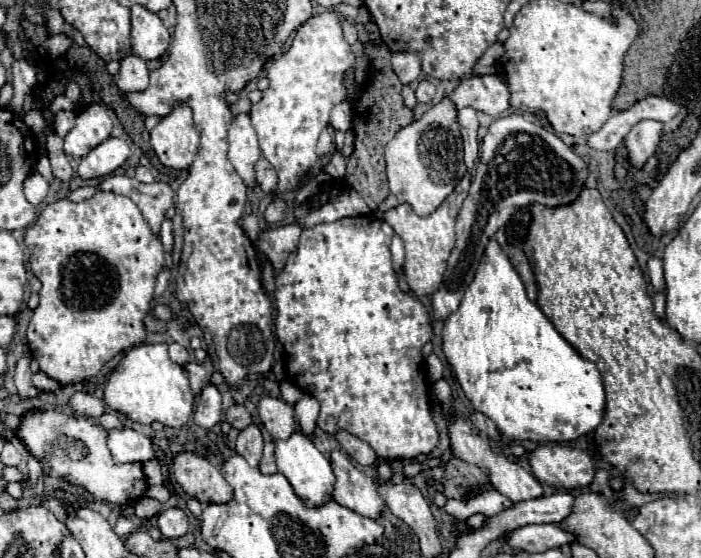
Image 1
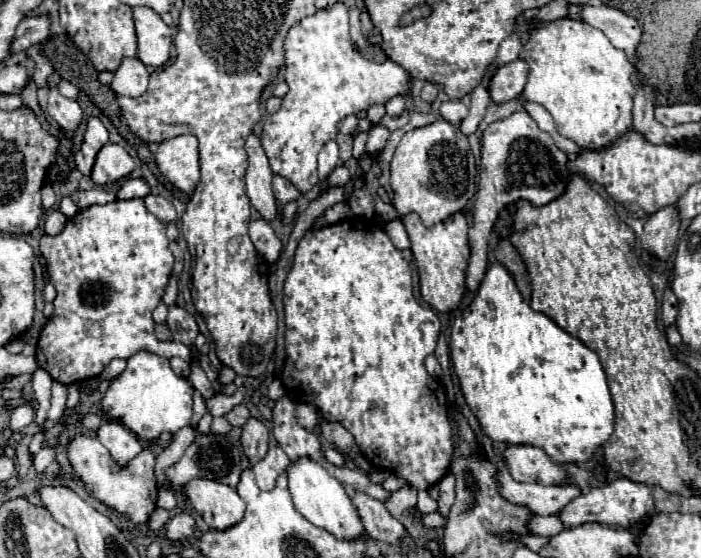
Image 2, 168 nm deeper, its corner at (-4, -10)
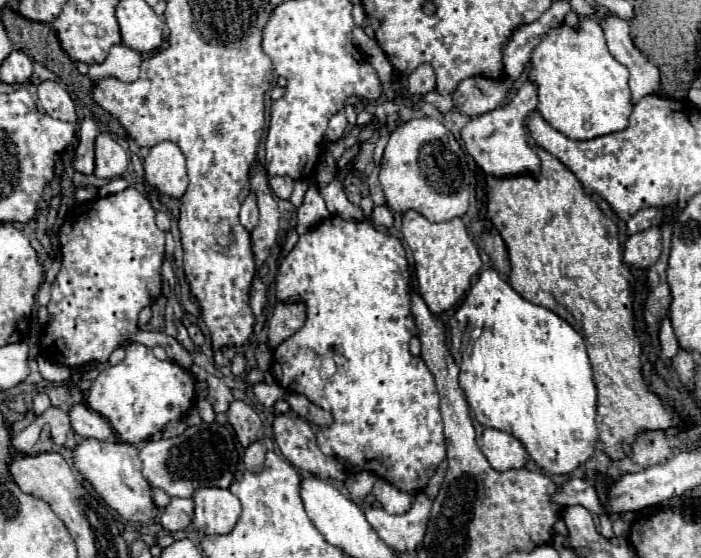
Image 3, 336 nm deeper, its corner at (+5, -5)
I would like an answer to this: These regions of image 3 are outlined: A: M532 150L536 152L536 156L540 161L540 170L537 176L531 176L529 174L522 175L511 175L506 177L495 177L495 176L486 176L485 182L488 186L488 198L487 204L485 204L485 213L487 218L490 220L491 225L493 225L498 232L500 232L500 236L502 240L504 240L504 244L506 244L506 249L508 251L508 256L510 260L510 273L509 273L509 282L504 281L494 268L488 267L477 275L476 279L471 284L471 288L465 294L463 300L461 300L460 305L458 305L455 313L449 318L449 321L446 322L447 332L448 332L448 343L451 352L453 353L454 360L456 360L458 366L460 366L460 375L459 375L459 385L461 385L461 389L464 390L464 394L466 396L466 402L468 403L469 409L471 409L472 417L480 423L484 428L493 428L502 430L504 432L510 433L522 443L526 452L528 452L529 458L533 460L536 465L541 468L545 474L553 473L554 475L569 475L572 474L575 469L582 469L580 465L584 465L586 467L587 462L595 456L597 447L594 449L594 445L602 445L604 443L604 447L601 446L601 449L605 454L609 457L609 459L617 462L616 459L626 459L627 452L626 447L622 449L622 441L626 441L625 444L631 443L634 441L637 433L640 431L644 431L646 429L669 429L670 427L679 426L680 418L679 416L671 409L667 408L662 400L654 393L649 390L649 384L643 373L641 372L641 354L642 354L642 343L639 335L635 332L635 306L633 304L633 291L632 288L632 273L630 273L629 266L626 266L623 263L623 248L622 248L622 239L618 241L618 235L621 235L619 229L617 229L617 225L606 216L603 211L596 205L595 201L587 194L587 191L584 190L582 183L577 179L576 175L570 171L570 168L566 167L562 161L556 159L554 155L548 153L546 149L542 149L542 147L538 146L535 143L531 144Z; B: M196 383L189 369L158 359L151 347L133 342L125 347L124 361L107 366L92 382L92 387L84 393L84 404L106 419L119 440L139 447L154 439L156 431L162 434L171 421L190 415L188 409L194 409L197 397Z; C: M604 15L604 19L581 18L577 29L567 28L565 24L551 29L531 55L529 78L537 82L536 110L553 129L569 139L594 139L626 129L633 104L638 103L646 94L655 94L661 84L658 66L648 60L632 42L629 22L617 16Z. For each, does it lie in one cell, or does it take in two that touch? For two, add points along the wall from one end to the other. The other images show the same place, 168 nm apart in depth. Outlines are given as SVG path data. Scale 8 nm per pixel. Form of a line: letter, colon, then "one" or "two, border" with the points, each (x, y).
A: two, border (509, 282), (524, 298), (561, 316), (583, 339), (596, 390), (594, 420), (599, 442)
B: one
C: two, border (599, 19), (598, 21), (609, 52), (628, 70), (628, 85), (633, 103)

